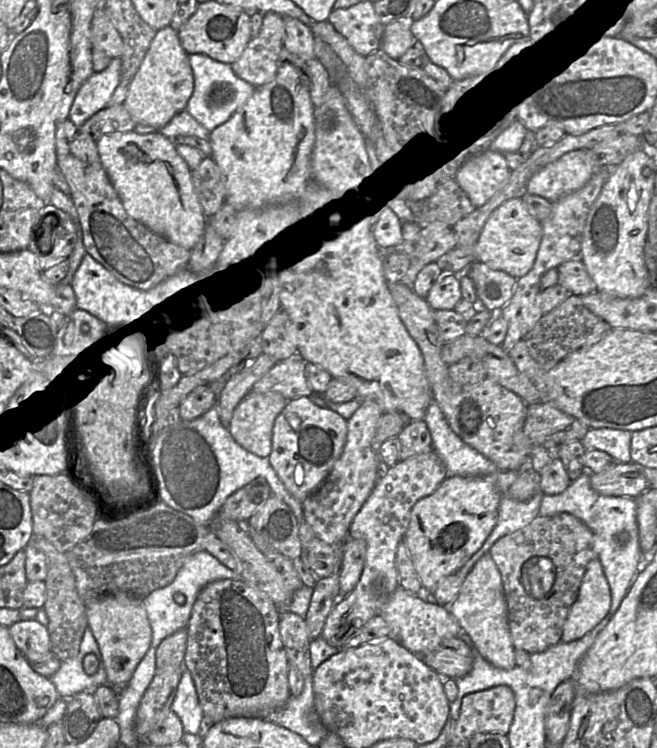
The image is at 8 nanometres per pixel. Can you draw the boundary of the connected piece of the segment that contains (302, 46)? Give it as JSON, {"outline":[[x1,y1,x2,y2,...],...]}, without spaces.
{"outline":[[292,17,284,18,283,47,304,61,315,58,315,38,310,26]]}

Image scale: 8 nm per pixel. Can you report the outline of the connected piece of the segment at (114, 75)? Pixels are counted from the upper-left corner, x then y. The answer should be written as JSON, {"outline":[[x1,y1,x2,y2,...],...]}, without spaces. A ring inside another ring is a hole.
{"outline":[[113,58,107,68,91,76,80,86,69,110,69,119,79,128,93,114,106,107,120,83,121,60]]}

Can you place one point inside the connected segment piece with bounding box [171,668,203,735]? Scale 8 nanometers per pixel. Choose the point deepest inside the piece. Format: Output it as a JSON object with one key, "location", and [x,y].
{"location":[186,705]}

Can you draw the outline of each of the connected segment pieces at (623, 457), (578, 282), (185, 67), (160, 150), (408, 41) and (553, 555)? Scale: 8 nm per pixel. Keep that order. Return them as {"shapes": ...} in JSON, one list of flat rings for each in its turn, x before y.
{"shapes":[[[590,428,581,440,586,451,599,450,610,455,615,462,631,462,632,432,613,428]],[[573,259,557,267,558,282,571,295,585,296,595,292,597,286,587,272,582,260]],[[171,27,160,29,137,71,129,83,123,106,136,124,161,129,172,118,186,110,194,90,194,77,189,56,183,49,178,31]],[[133,130,102,135,96,141,96,146,100,164,106,171,127,214,152,232,192,252,205,229,206,217,194,189,192,171,177,152,176,143,159,131,139,134]],[[400,18,384,27,382,50,391,58,398,60,417,42,411,32,412,18]],[[568,513,538,515,524,528,500,538,489,554,502,578,515,650,540,653,560,642,587,564,597,558,590,528]]]}

